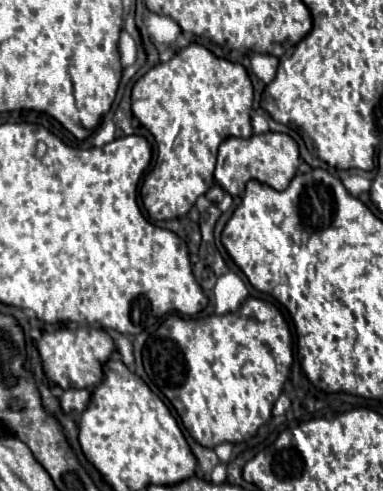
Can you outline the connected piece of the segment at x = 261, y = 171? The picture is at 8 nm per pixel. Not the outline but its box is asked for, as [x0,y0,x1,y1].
[214,131,300,197]

